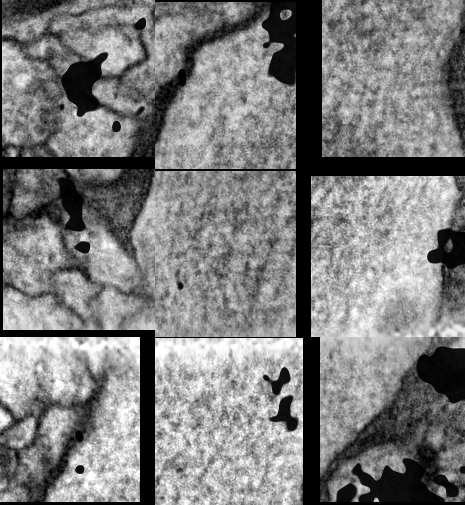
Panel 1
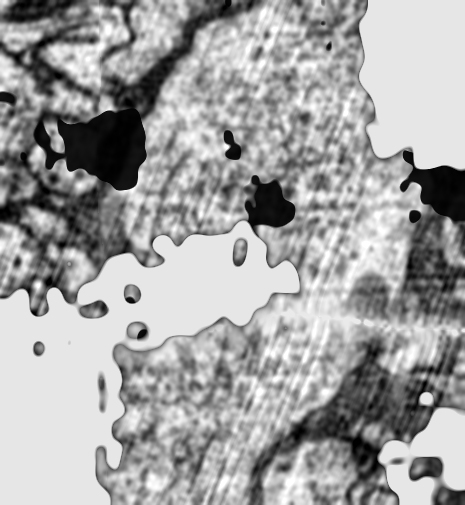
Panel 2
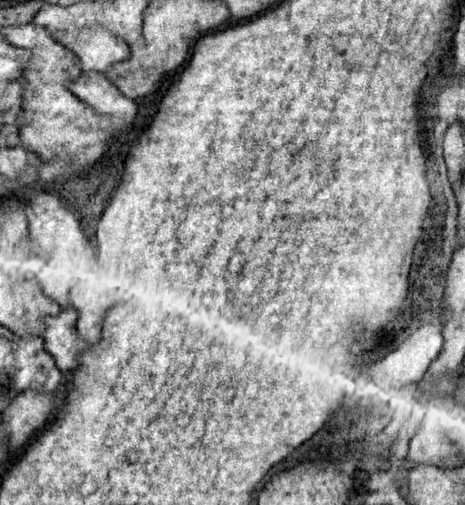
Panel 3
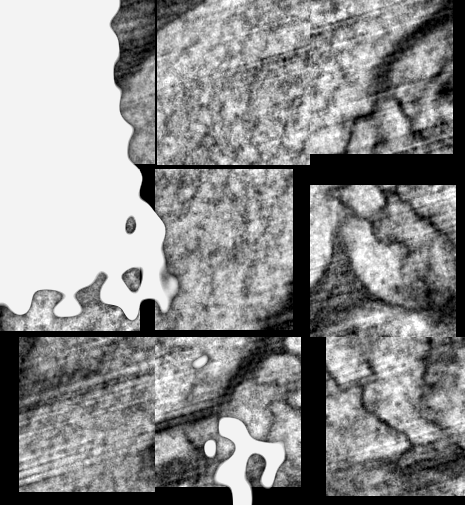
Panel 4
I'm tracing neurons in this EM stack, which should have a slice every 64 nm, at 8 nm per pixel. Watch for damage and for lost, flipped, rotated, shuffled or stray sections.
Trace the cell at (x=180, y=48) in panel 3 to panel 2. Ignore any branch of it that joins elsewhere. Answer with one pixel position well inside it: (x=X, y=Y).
(x=159, y=20)

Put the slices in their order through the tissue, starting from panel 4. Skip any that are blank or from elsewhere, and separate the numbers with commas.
4, 3, 1, 2

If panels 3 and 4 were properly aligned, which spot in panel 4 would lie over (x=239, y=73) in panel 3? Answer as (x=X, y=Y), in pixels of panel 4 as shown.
(x=180, y=371)

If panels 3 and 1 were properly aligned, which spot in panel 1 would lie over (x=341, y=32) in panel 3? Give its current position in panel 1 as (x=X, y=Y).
(x=364, y=15)

